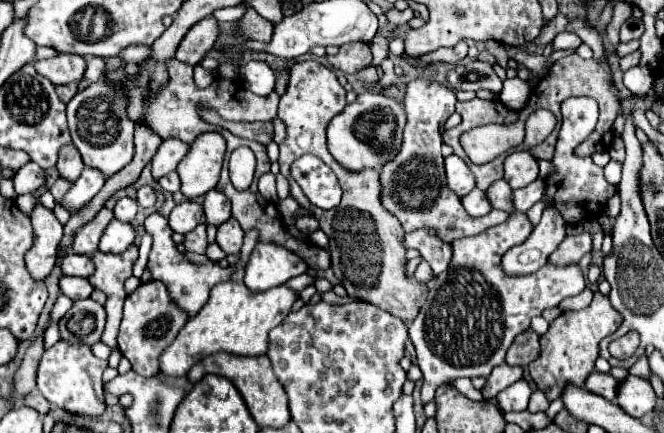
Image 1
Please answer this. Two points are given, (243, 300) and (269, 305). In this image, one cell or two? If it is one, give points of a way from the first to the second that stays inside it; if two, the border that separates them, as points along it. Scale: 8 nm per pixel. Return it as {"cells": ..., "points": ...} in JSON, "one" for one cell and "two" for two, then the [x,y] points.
{"cells":"one","points":[[254,309]]}

